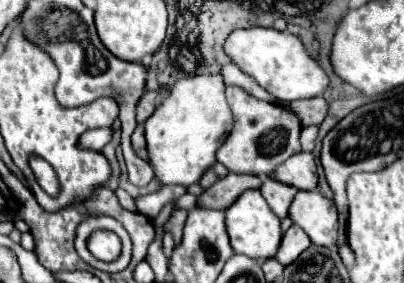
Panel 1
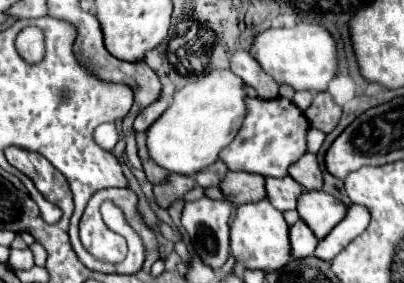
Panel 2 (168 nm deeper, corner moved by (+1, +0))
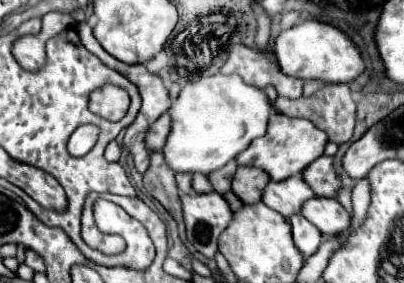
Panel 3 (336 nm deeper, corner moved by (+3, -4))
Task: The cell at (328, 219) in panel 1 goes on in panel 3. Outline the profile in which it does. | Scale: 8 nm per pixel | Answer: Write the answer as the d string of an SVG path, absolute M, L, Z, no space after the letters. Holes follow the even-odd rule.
M311 198L303 204L301 214L317 226L325 238L341 234L351 224L351 214L335 198Z

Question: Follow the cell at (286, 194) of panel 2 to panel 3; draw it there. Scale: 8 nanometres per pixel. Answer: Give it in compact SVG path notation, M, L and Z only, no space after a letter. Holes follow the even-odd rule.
M291 176L283 182L269 182L263 192L263 202L285 218L299 214L303 202L309 198L313 198L313 190L301 176Z

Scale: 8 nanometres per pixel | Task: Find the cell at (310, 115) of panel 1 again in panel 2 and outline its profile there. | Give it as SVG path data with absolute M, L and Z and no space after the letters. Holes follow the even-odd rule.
M321 92L315 94L311 106L309 106L309 122L313 128L329 134L337 128L339 120L341 120L341 106L335 104L335 100L331 98L329 92Z

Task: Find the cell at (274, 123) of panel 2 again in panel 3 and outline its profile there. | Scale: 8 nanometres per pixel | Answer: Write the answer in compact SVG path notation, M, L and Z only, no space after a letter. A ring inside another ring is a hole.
M273 112L269 116L267 132L261 138L255 138L247 150L237 154L239 166L251 166L263 170L273 182L281 182L285 178L291 178L295 174L301 174L305 166L309 166L315 158L323 154L323 148L327 144L327 134L313 126L313 122L303 118L289 118L281 112Z

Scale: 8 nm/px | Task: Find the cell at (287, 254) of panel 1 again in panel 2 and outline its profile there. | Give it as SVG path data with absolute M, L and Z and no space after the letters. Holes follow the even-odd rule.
M301 218L291 226L289 238L291 238L291 248L293 248L293 258L313 254L313 250L317 248L317 242L319 242L315 238L315 234L311 232L311 228Z

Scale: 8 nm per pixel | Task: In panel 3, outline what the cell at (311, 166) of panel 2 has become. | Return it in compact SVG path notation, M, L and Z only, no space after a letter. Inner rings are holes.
M325 154L319 156L315 162L311 162L301 176L309 184L309 188L315 192L315 196L333 198L337 188L341 186L341 180L333 170L333 160Z

